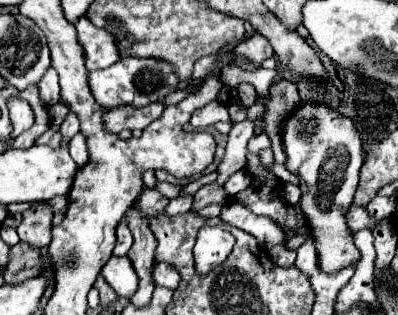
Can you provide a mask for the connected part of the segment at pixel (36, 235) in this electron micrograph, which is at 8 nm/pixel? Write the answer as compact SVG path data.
M38 202L28 212L24 212L24 220L18 226L18 236L22 242L28 242L34 248L44 248L50 244L52 230L52 210L50 206Z

